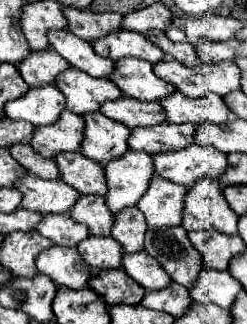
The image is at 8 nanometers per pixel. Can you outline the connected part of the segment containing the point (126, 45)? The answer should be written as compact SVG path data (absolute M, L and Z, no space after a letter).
M125 28L117 30L115 34L109 34L107 38L99 38L93 42L95 52L99 52L105 58L111 60L123 60L123 58L141 58L151 64L159 64L165 54L159 50L153 42L149 42L143 34L139 32L129 32Z

